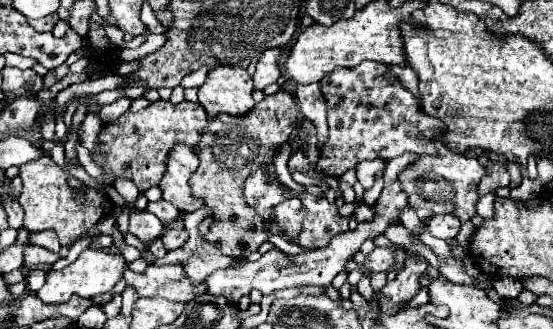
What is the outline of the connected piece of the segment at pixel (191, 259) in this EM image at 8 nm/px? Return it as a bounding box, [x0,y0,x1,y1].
[154,208,238,282]

